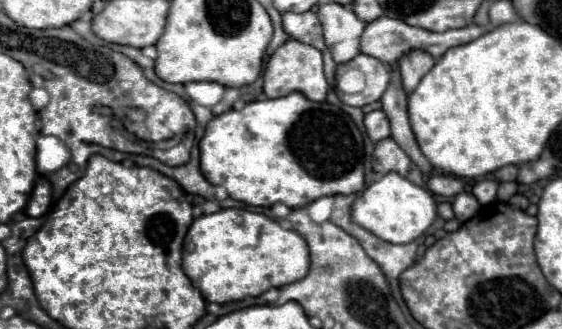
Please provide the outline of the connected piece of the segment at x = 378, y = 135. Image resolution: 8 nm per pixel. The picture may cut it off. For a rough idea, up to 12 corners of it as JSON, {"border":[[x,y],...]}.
{"border":[[370,111],[364,119],[368,137],[378,143],[390,137],[384,111]]}

